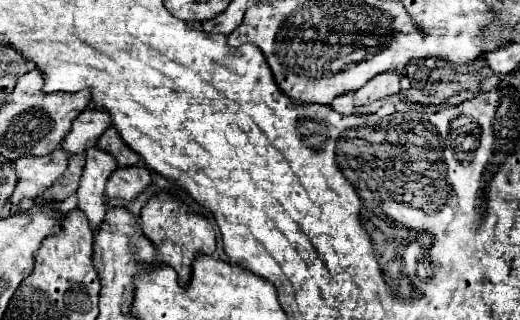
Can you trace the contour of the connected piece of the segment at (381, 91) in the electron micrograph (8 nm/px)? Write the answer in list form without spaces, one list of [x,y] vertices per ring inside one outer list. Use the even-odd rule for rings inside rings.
[[[388,72],[384,76],[372,78],[368,84],[364,84],[364,88],[360,88],[360,92],[354,94],[354,106],[366,106],[370,102],[398,94],[402,78],[404,74],[398,74],[398,72]]]

